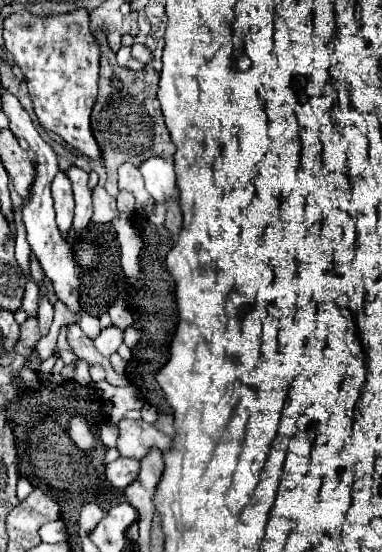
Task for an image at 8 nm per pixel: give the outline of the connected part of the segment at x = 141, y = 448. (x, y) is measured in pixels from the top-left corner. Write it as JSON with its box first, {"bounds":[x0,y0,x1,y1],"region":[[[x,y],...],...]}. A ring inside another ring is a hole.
{"bounds":[117,420,171,460],"region":[[[121,420],[119,422],[117,450],[121,456],[141,460],[151,446],[165,452],[171,448],[171,438],[159,432],[155,426],[145,424],[143,420]],[[145,426],[147,426],[147,432],[145,432]]]}

